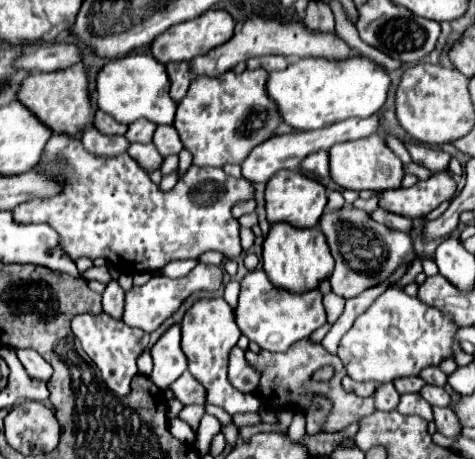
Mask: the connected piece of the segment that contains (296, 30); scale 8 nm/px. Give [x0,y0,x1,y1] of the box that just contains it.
[190,18,354,78]

